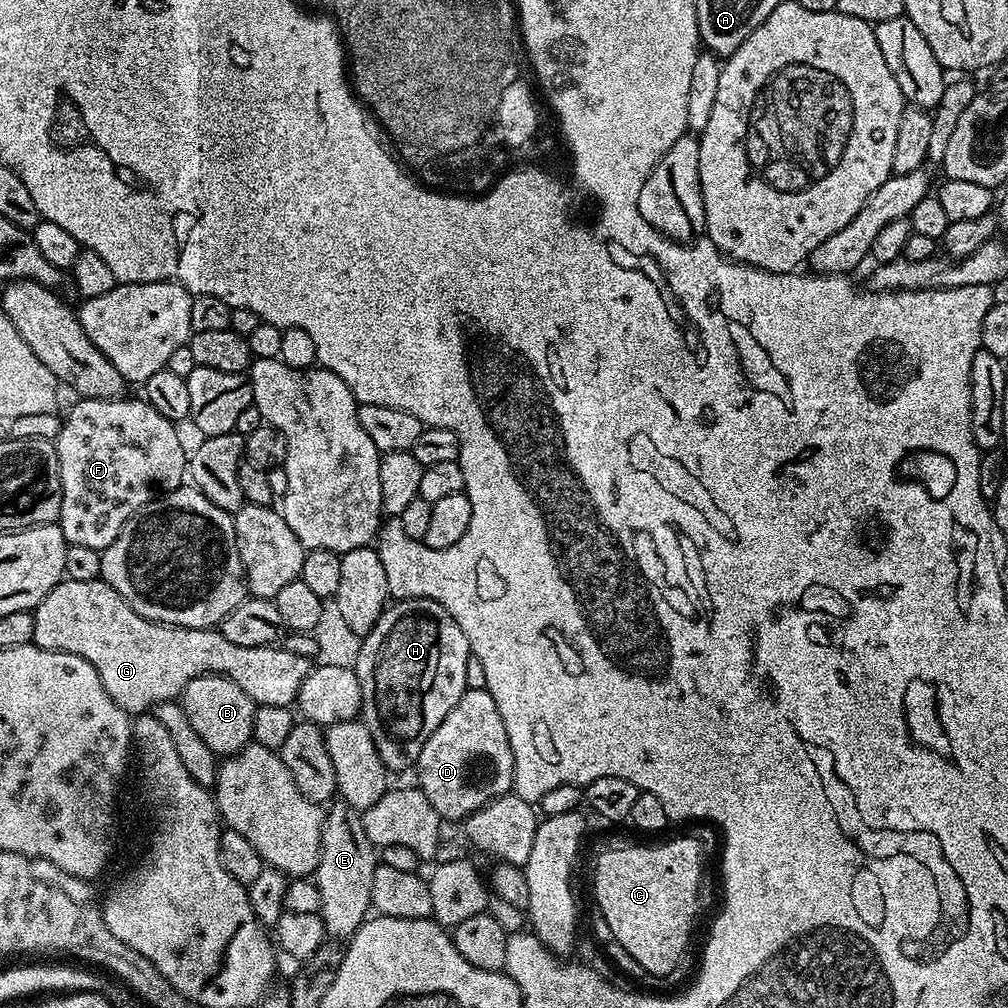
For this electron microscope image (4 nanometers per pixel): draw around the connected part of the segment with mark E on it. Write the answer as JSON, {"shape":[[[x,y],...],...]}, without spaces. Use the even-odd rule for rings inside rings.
{"shape":[[[336,802],[325,811],[320,857],[314,879],[320,891],[320,917],[326,926],[326,934],[336,942],[347,942],[369,919],[374,890],[374,870],[378,863],[378,849],[366,838],[364,817],[356,809],[343,802]]]}

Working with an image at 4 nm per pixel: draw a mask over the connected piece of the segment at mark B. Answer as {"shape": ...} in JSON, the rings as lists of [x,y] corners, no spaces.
{"shape":[[[199,676],[191,680],[182,693],[182,703],[186,718],[190,718],[190,726],[194,726],[194,731],[202,737],[202,742],[214,750],[217,757],[227,758],[241,752],[252,740],[252,727],[255,722],[257,705],[252,703],[252,699],[244,693],[234,682],[230,682],[227,676]]]}

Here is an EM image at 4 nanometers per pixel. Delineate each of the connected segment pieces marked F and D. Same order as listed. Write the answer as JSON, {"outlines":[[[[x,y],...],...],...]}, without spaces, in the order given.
{"outlines":[[[[83,398],[77,399],[75,402],[76,405],[73,406],[72,409],[69,410],[68,413],[63,413],[62,419],[60,421],[60,433],[56,436],[54,441],[56,446],[56,453],[58,454],[58,470],[60,471],[60,477],[62,478],[62,510],[60,511],[60,518],[58,521],[58,526],[62,530],[62,534],[64,535],[65,544],[73,544],[74,546],[90,546],[90,550],[98,550],[99,552],[103,552],[105,548],[110,546],[110,542],[114,542],[114,538],[118,538],[118,534],[122,530],[122,526],[126,526],[126,522],[130,517],[137,512],[139,508],[142,506],[146,506],[149,504],[151,500],[155,500],[157,496],[161,495],[163,492],[173,492],[175,488],[181,487],[185,483],[186,480],[186,448],[184,452],[184,444],[180,441],[180,436],[176,433],[177,425],[173,423],[173,421],[167,420],[166,418],[162,418],[162,414],[158,414],[158,410],[154,410],[154,406],[150,406],[148,401],[143,398],[137,398],[137,400],[128,400],[129,398],[109,398],[103,400],[102,398],[90,398],[89,400],[85,400]]],[[[487,688],[468,689],[462,694],[458,706],[454,706],[450,710],[450,714],[446,714],[446,718],[442,718],[438,730],[434,730],[434,734],[430,734],[430,738],[422,746],[422,754],[418,761],[419,768],[418,787],[426,794],[426,798],[430,798],[430,806],[434,806],[434,810],[444,822],[448,822],[448,820],[462,822],[467,816],[489,804],[491,800],[509,795],[513,791],[512,737],[506,734],[506,726],[502,726],[502,714],[498,714],[498,706]]]]}

